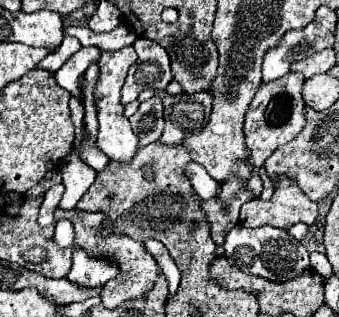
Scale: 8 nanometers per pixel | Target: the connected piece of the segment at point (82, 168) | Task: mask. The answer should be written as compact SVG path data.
M72 150L64 158L64 166L62 166L60 172L58 170L56 172L48 172L48 176L44 176L44 180L36 188L32 188L26 196L40 196L48 188L52 188L54 184L62 182L66 186L66 192L64 192L64 196L60 200L60 208L72 210L78 204L78 200L86 194L86 190L92 186L92 182L96 178L96 170L92 170L90 166L86 166L78 158L78 150Z

